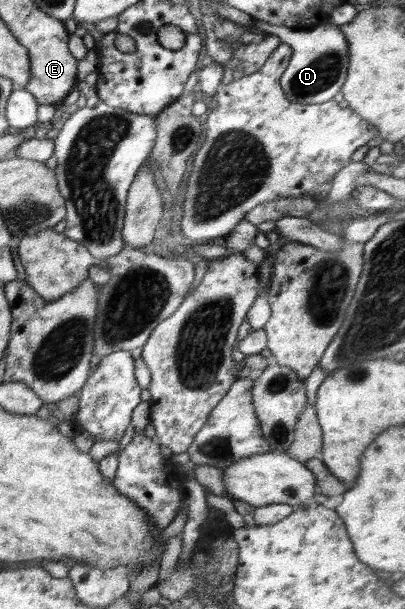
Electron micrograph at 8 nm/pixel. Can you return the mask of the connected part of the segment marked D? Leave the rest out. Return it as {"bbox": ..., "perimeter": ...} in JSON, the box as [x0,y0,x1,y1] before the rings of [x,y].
{"bbox":[252,18,349,105],"perimeter":[[[252,18],[254,27],[276,35],[283,43],[291,47],[291,58],[280,78],[280,85],[285,91],[287,100],[314,105],[327,102],[341,90],[349,68],[349,43],[339,25],[325,23],[317,27],[292,29]]]}

